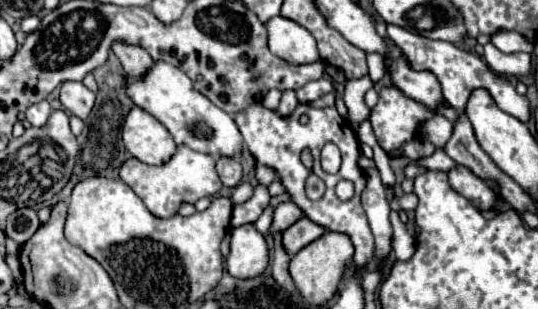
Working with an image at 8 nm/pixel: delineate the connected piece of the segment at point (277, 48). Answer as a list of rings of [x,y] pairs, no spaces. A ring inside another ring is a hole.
[[[275,16],[265,24],[265,28],[269,34],[269,50],[275,56],[291,64],[309,64],[319,60],[315,38],[309,30],[297,26],[297,22]]]

